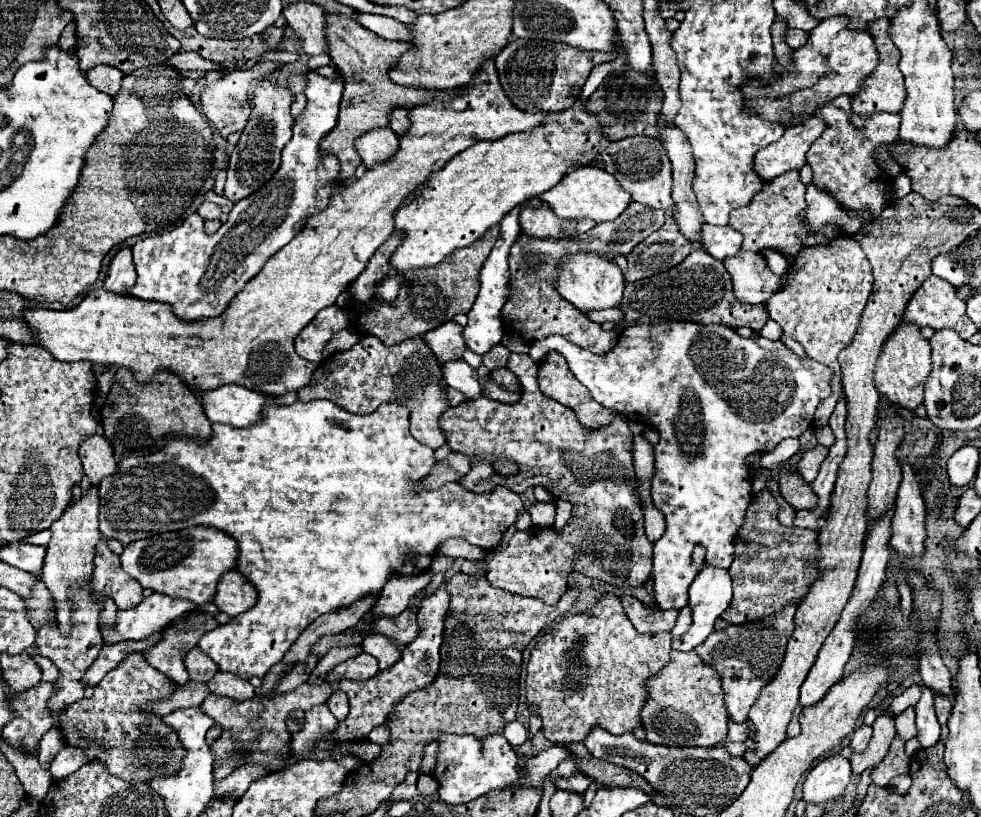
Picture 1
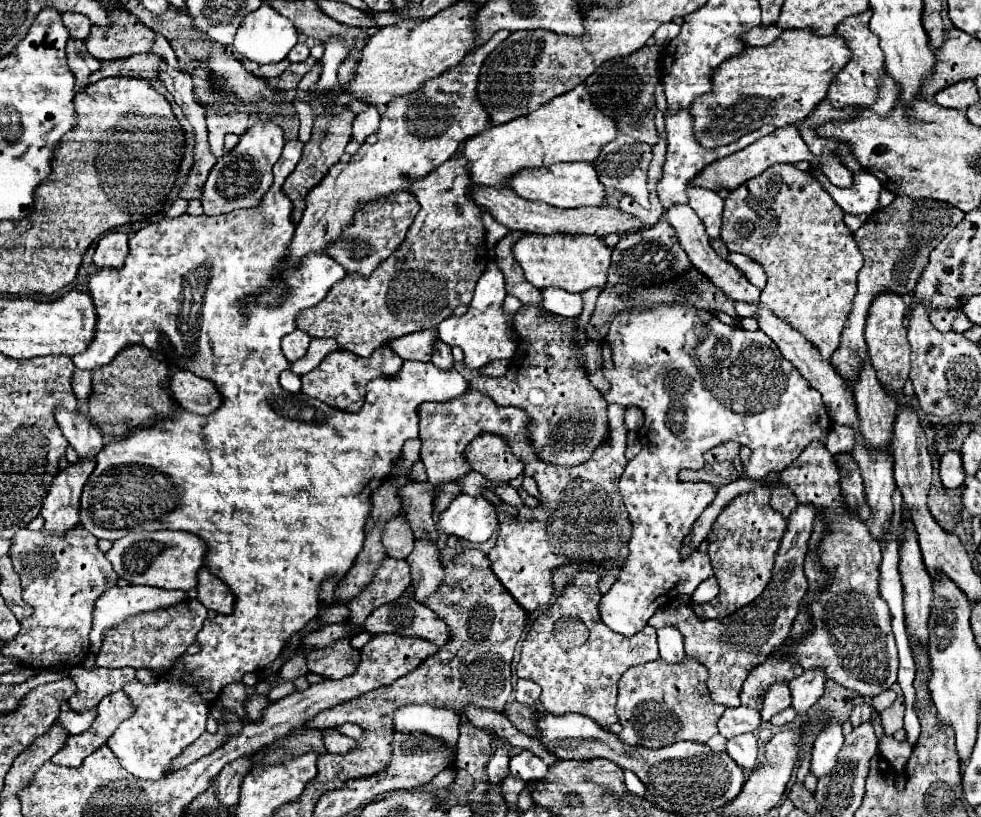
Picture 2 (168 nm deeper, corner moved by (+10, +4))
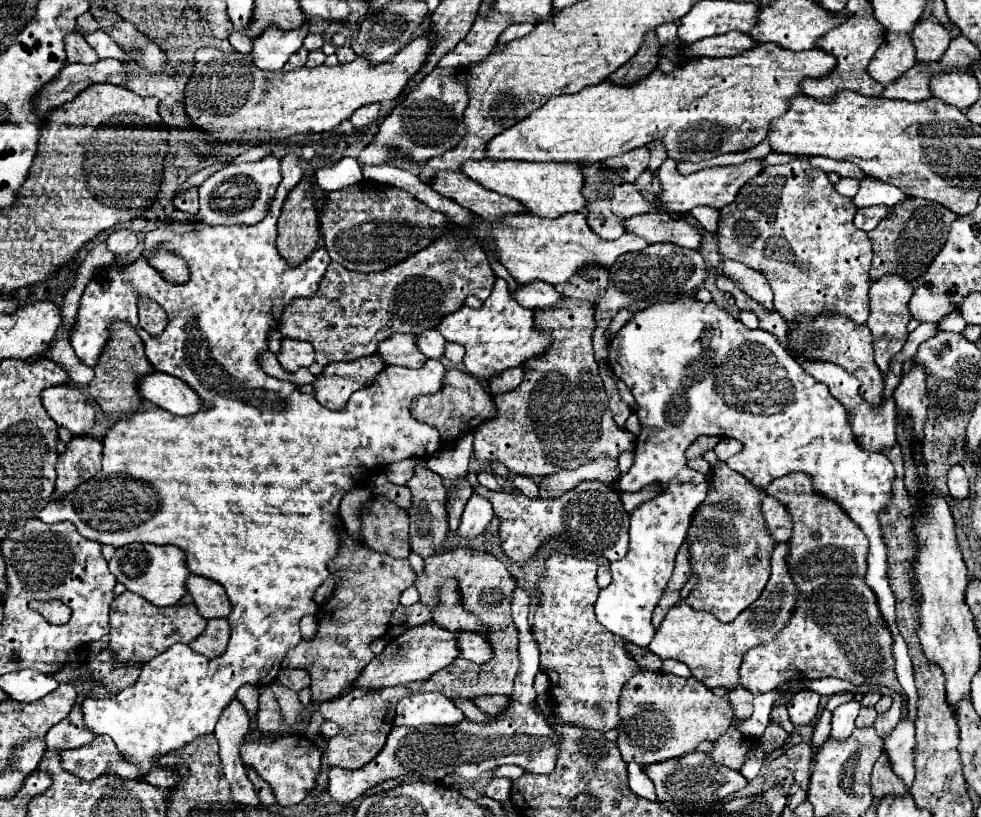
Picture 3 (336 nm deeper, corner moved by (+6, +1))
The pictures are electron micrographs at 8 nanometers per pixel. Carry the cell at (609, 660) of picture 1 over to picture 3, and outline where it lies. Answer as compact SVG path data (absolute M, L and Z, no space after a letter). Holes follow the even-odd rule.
M551 552L551 556L545 560L545 570L539 580L539 608L533 616L533 638L539 644L541 650L541 670L549 676L549 696L553 702L553 720L555 722L571 722L577 726L593 728L607 732L617 726L617 700L621 694L623 684L639 672L639 664L625 652L623 640L615 634L609 634L609 630L603 630L603 626L597 622L593 606L599 594L599 586L595 580L597 574L597 562L581 560L571 554L563 552Z

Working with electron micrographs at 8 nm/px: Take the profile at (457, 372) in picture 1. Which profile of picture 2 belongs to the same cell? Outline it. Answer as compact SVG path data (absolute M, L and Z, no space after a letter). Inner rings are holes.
M437 341L431 363L433 363L437 369L443 369L443 371L453 369L455 361L453 361L453 357L451 357L451 347L449 347L449 345L445 345L443 341Z

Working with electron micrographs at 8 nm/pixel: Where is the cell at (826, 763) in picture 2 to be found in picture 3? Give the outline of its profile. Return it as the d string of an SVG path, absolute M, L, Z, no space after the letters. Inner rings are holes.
M851 700L851 702L845 702L841 706L835 708L833 712L833 730L831 730L831 738L835 740L845 740L851 736L853 728L855 728L855 718L859 714L859 708L861 704L857 700Z

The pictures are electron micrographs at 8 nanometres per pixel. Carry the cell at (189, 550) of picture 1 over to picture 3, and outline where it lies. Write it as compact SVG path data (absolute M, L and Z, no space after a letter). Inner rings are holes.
M129 544L117 548L113 558L109 560L109 570L129 592L139 594L155 606L173 606L187 594L185 582L189 578L189 570L185 566L185 552L177 546L155 546L155 544Z

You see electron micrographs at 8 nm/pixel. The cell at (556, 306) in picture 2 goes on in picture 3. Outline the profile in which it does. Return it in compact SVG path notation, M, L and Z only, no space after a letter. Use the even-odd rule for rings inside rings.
M529 282L525 286L517 286L513 292L513 298L523 306L523 308L547 308L553 306L559 298L563 298L553 286L545 282Z

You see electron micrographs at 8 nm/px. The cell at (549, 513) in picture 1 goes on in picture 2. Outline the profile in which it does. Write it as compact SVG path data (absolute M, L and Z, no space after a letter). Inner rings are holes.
M497 485L497 487L493 487L493 491L495 491L507 505L513 505L513 507L517 507L517 509L525 507L521 495L519 495L517 489L513 489L511 485Z

